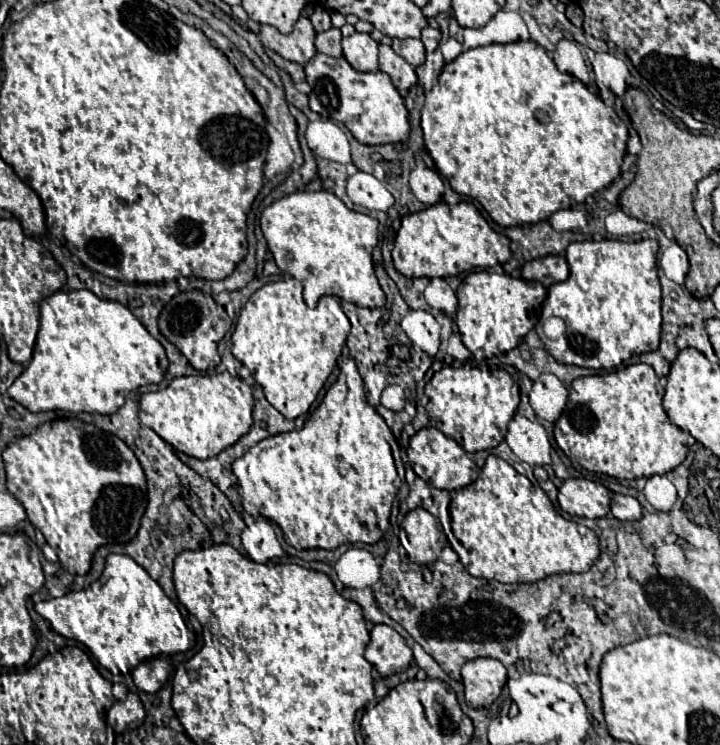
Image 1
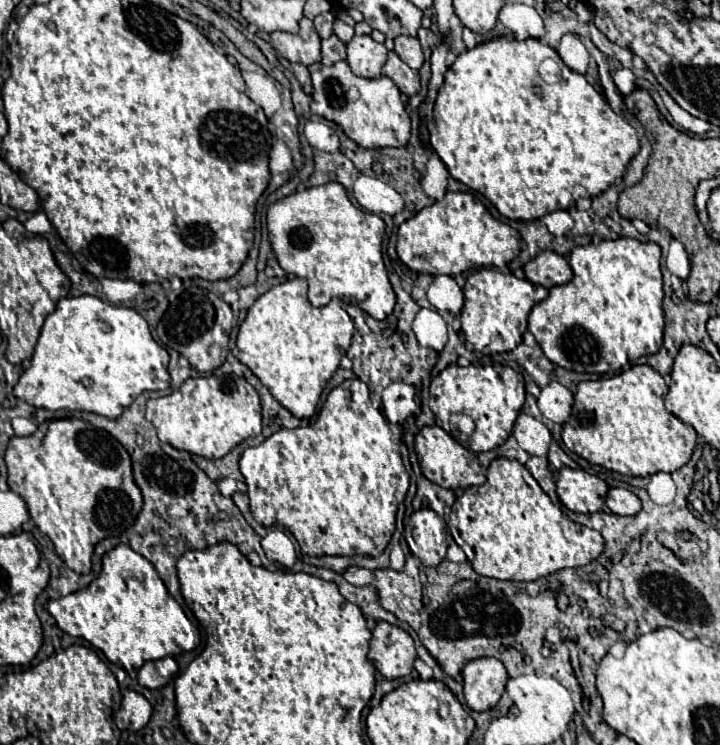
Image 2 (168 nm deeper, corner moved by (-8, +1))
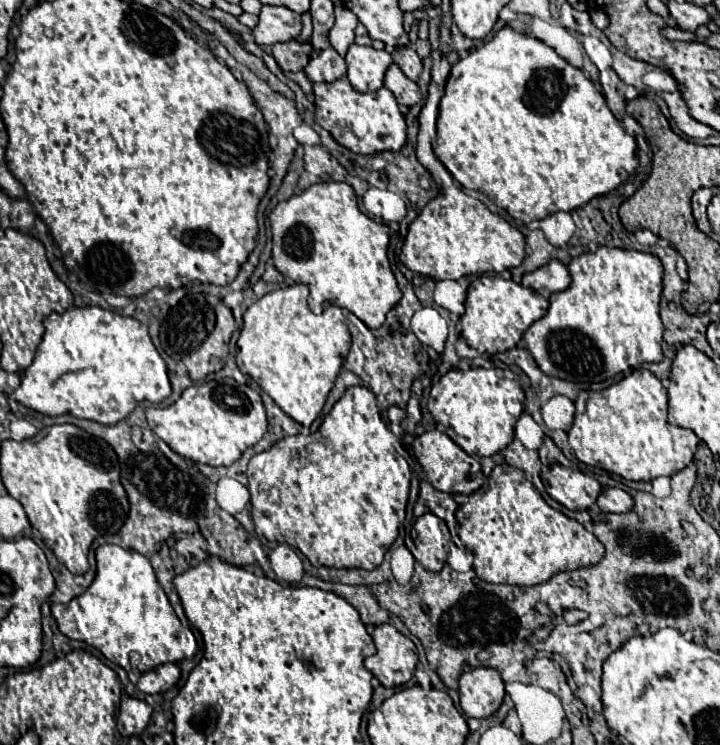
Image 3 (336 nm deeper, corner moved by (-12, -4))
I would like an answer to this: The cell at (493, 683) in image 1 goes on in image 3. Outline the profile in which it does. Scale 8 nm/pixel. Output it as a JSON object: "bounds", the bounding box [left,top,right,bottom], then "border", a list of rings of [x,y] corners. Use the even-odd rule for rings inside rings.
{"bounds":[460,666,506,718],"border":[[[478,666],[460,676],[460,706],[470,718],[492,716],[506,696],[498,670]]]}

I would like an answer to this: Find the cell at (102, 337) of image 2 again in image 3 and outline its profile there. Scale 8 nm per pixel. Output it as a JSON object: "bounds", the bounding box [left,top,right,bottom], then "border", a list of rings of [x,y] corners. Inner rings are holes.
{"bounds":[14,306,170,424],"border":[[[82,306],[68,308],[64,314],[50,314],[44,320],[44,338],[36,350],[32,366],[26,370],[20,388],[14,392],[14,398],[46,416],[72,414],[76,418],[94,420],[100,424],[116,424],[126,418],[142,400],[162,402],[170,396],[170,380],[164,358],[154,348],[148,326],[130,316],[120,316],[112,310],[100,306]]]}

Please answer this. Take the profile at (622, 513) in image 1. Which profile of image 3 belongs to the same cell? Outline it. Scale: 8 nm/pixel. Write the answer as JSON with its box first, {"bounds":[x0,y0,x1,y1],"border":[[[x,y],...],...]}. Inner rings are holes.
{"bounds":[596,488,634,514],"border":[[[606,488],[602,490],[602,494],[598,496],[596,504],[604,510],[604,512],[614,512],[614,514],[622,514],[634,508],[634,500],[628,492],[620,490],[620,488]]]}

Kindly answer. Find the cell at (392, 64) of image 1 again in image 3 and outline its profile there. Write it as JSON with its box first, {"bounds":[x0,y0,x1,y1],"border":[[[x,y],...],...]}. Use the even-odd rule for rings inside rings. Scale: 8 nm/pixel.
{"bounds":[384,64,420,106],"border":[[[392,64],[386,72],[384,86],[396,96],[398,104],[404,106],[414,106],[420,100],[420,88],[414,80],[410,80],[396,64]]]}

